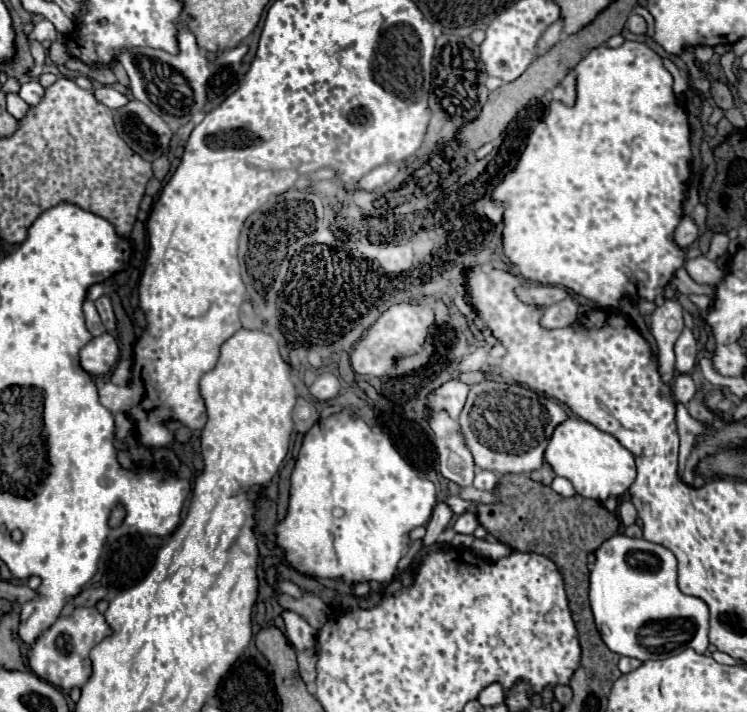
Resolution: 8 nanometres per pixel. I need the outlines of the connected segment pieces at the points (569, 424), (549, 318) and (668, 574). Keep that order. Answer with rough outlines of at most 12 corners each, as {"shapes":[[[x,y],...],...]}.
{"shapes":[[[580,418],[554,430],[544,458],[580,496],[606,502],[636,480],[612,434]],[[572,294],[548,306],[546,328],[570,326],[578,320],[580,302]],[[608,538],[590,606],[618,656],[708,648],[708,606],[676,582],[676,556]]]}

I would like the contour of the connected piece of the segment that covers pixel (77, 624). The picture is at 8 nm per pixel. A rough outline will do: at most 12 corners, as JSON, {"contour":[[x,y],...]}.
{"contour":[[96,608],[60,616],[28,650],[60,690],[92,676],[90,650],[112,634]]}

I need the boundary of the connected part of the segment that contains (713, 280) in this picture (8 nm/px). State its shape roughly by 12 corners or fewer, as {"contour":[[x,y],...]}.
{"contour":[[706,256],[686,260],[694,282],[716,286],[724,270]]}

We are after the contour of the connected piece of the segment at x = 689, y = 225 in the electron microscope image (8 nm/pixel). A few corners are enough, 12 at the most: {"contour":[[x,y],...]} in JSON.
{"contour":[[690,216],[678,224],[674,244],[690,246],[698,238],[698,228]]}

